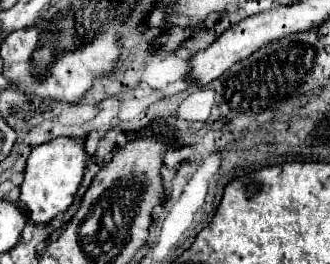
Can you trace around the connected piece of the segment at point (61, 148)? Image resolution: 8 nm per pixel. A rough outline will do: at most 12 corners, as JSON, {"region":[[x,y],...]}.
{"region":[[85,143],[37,145],[19,197],[29,221],[49,223],[81,185]]}

